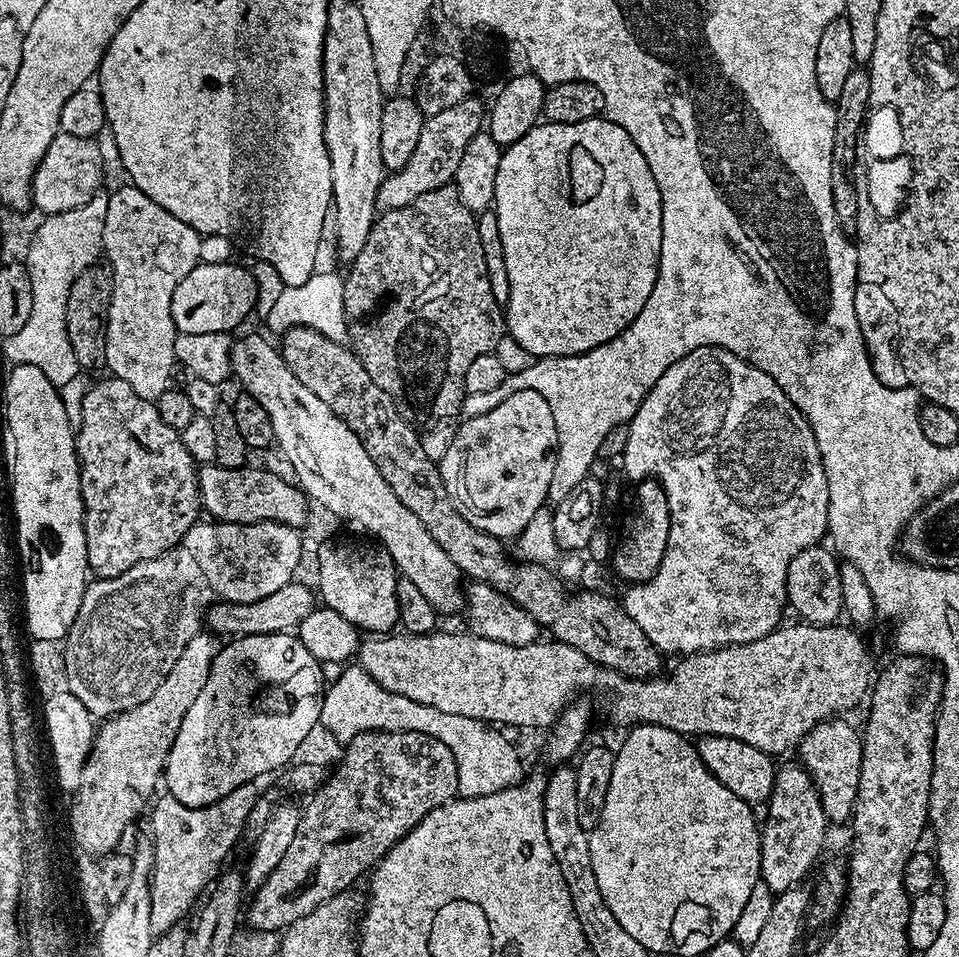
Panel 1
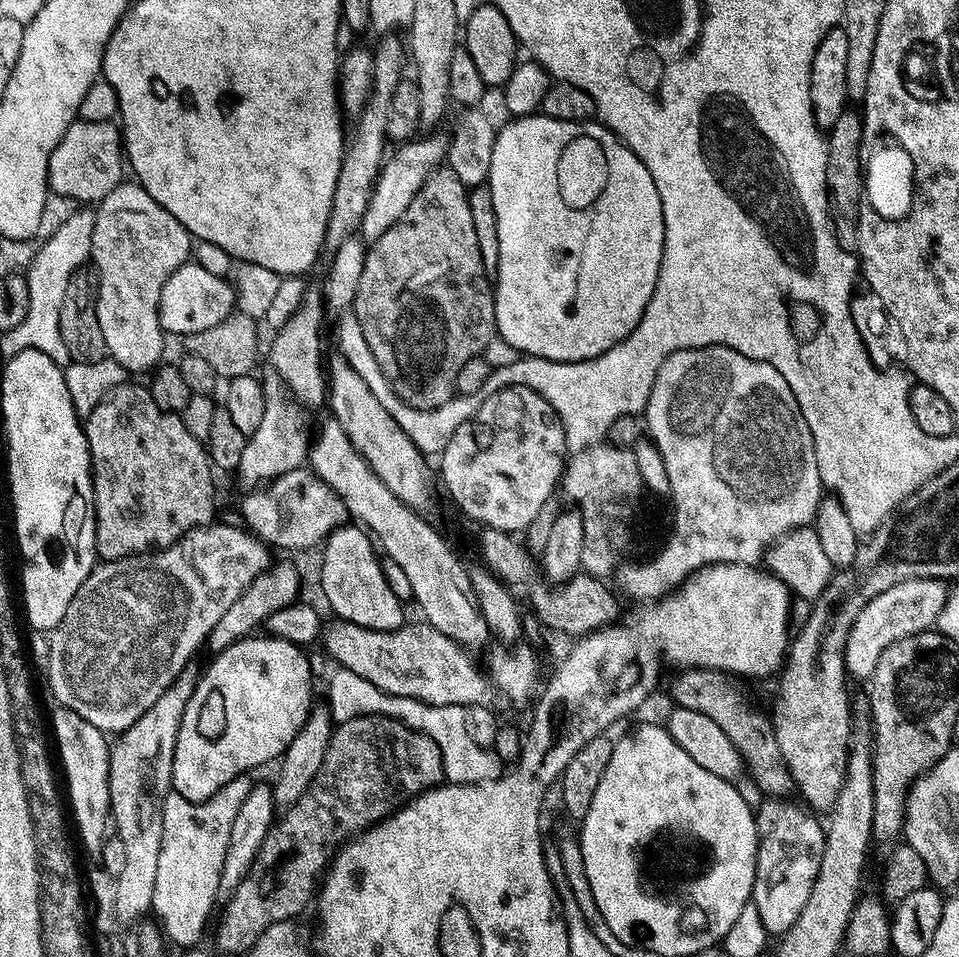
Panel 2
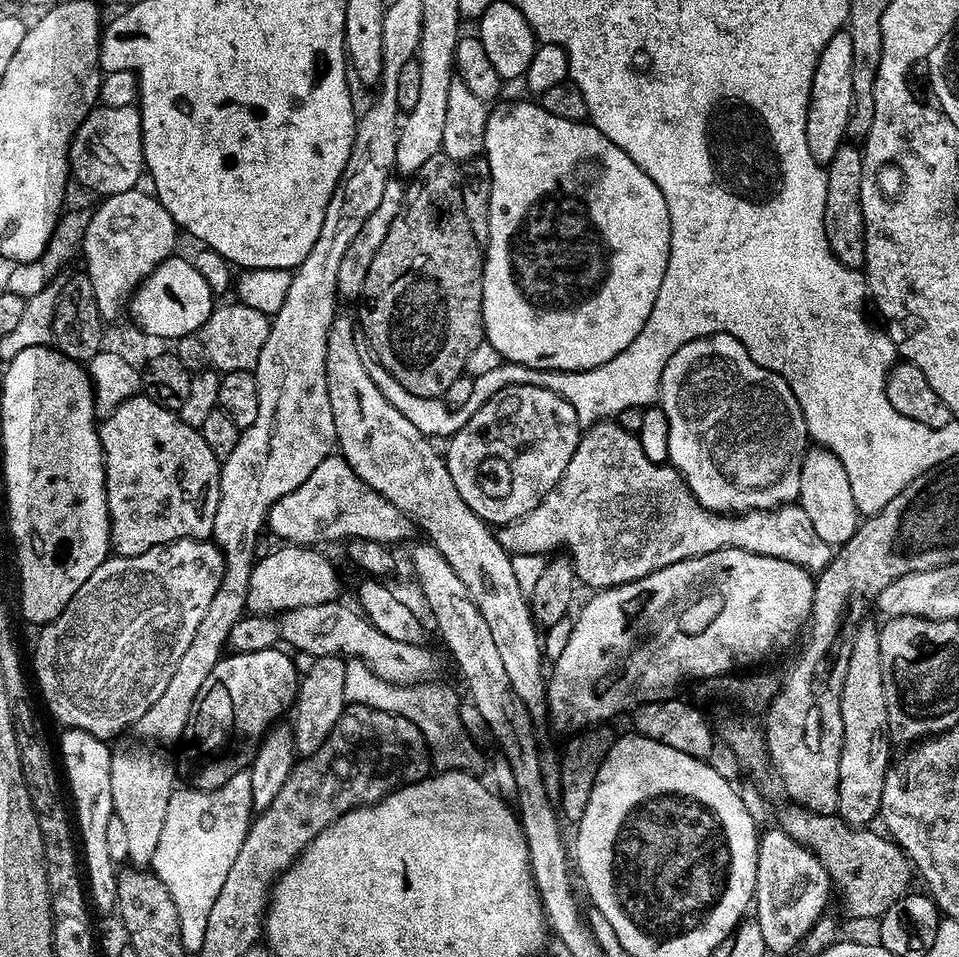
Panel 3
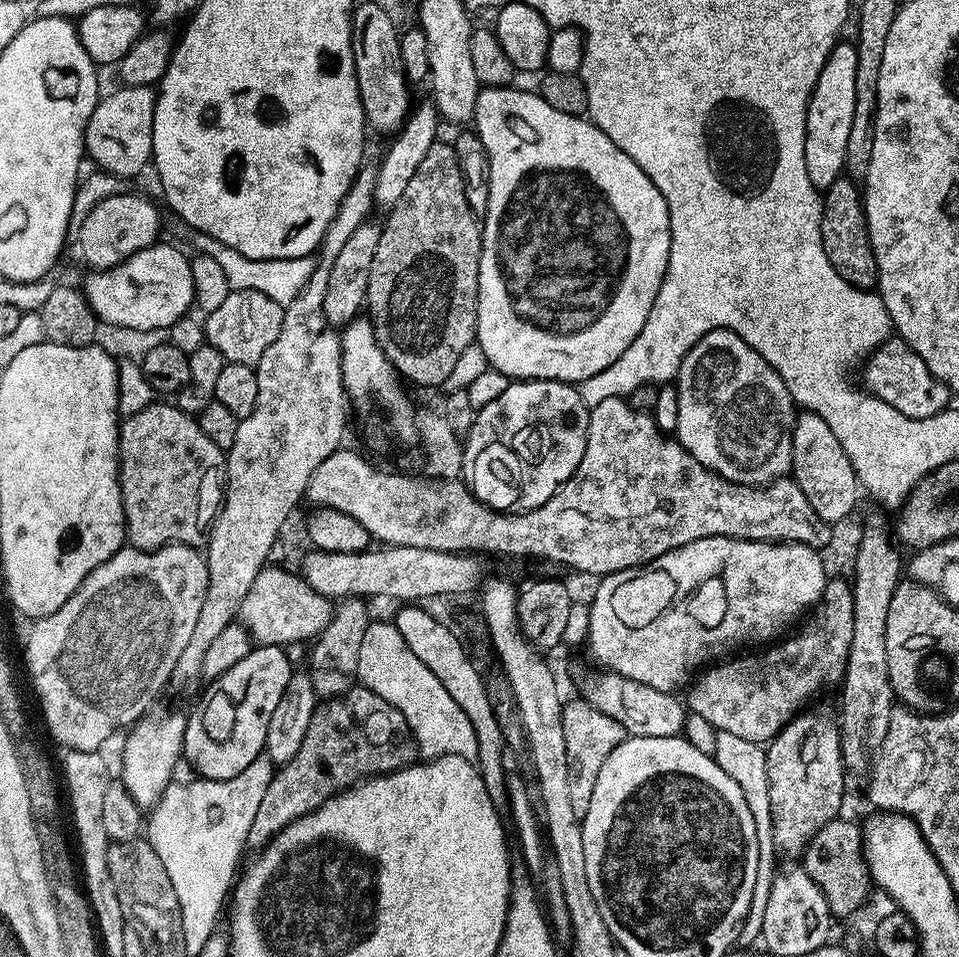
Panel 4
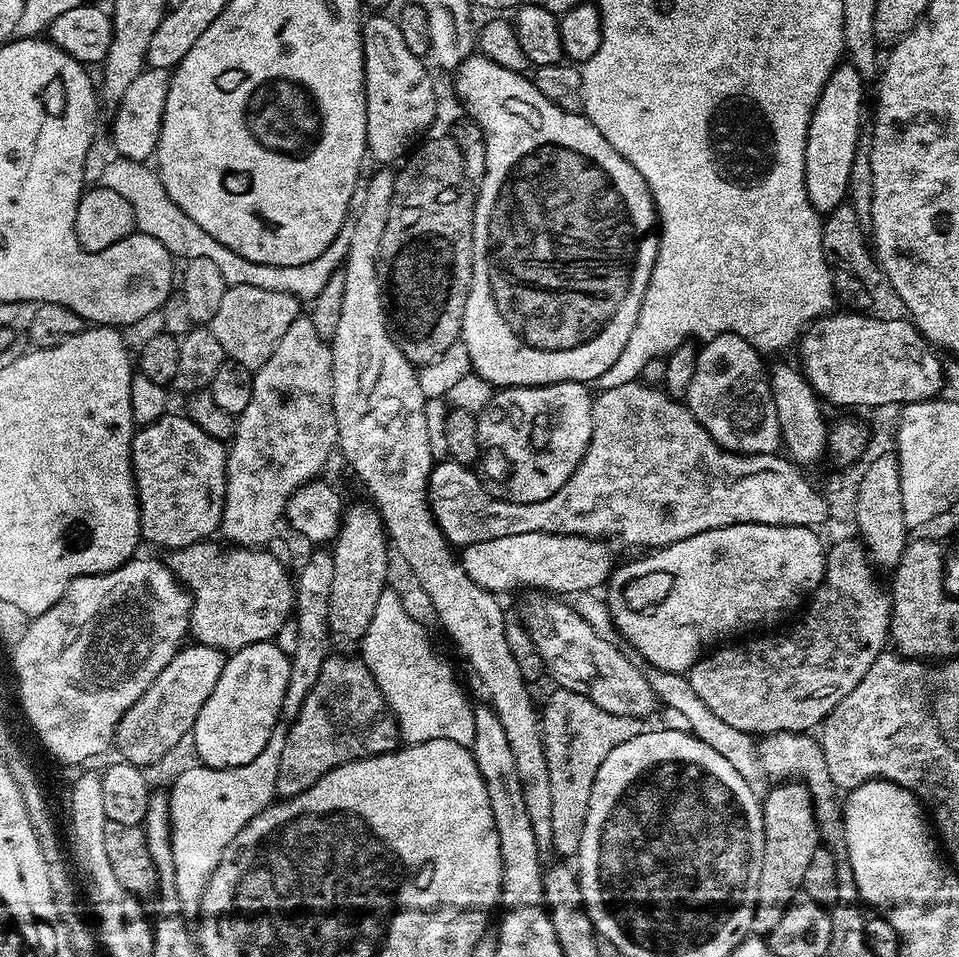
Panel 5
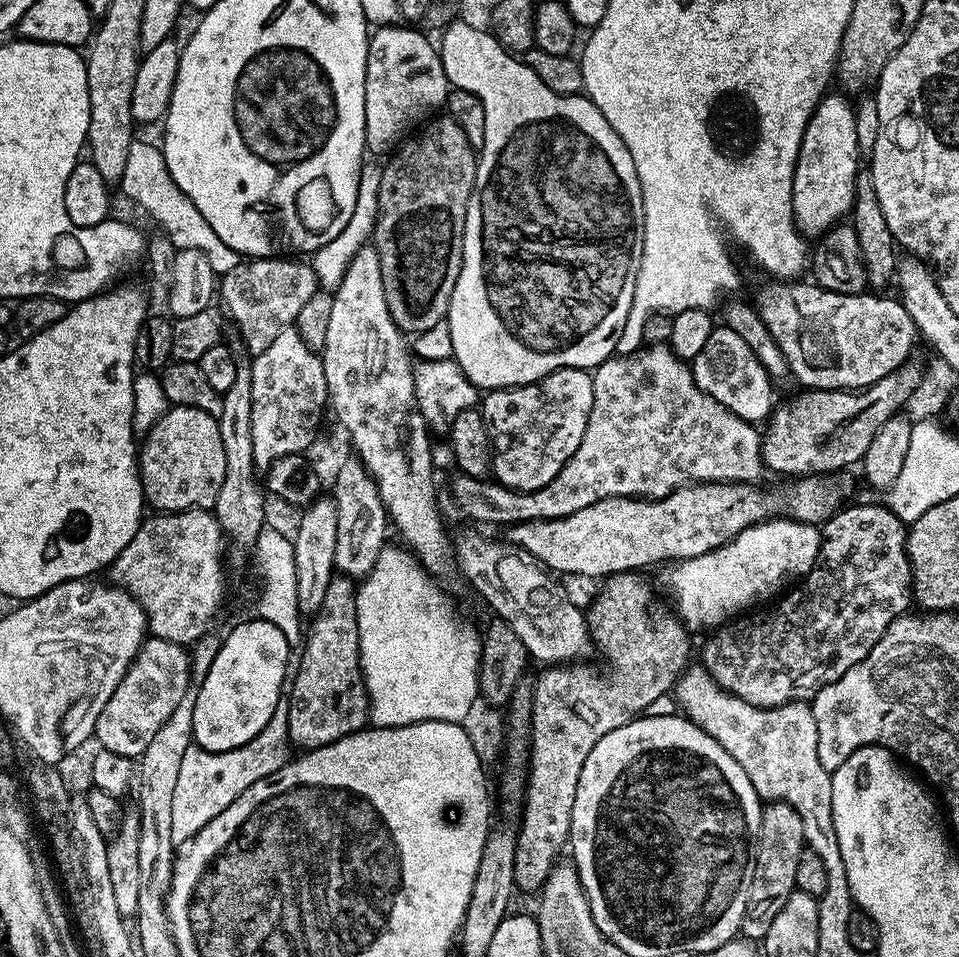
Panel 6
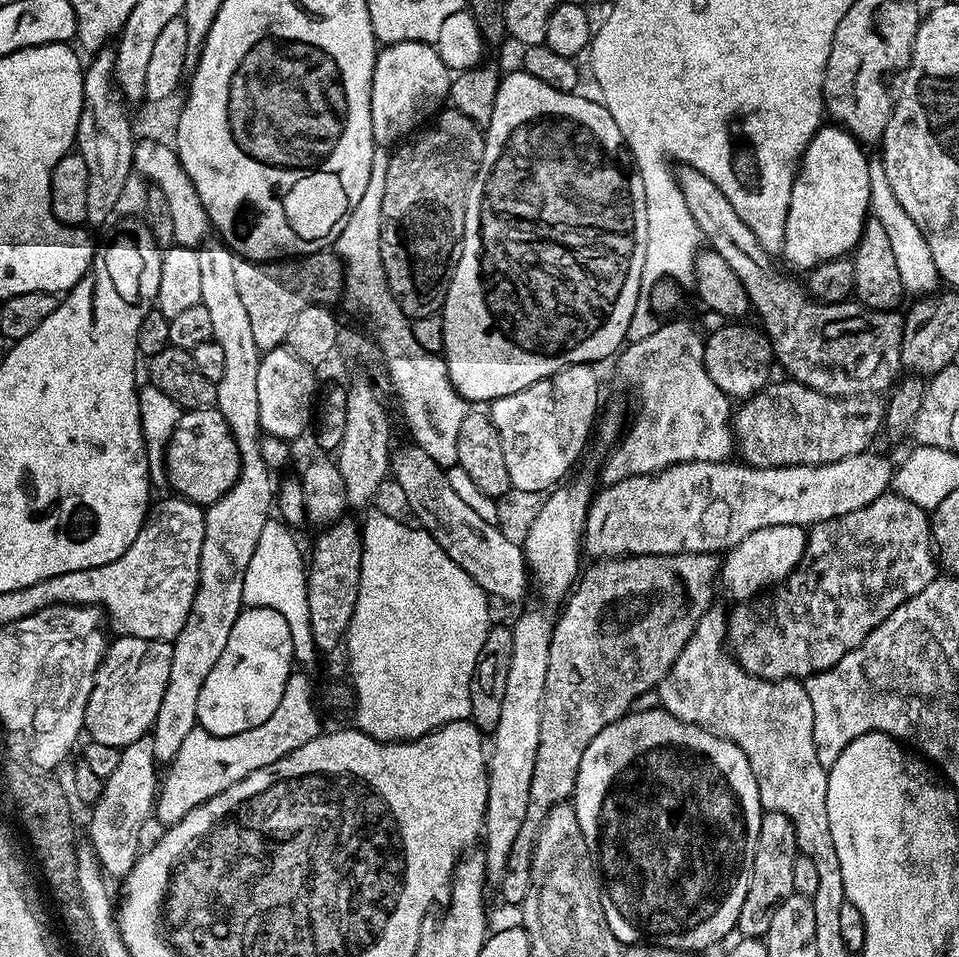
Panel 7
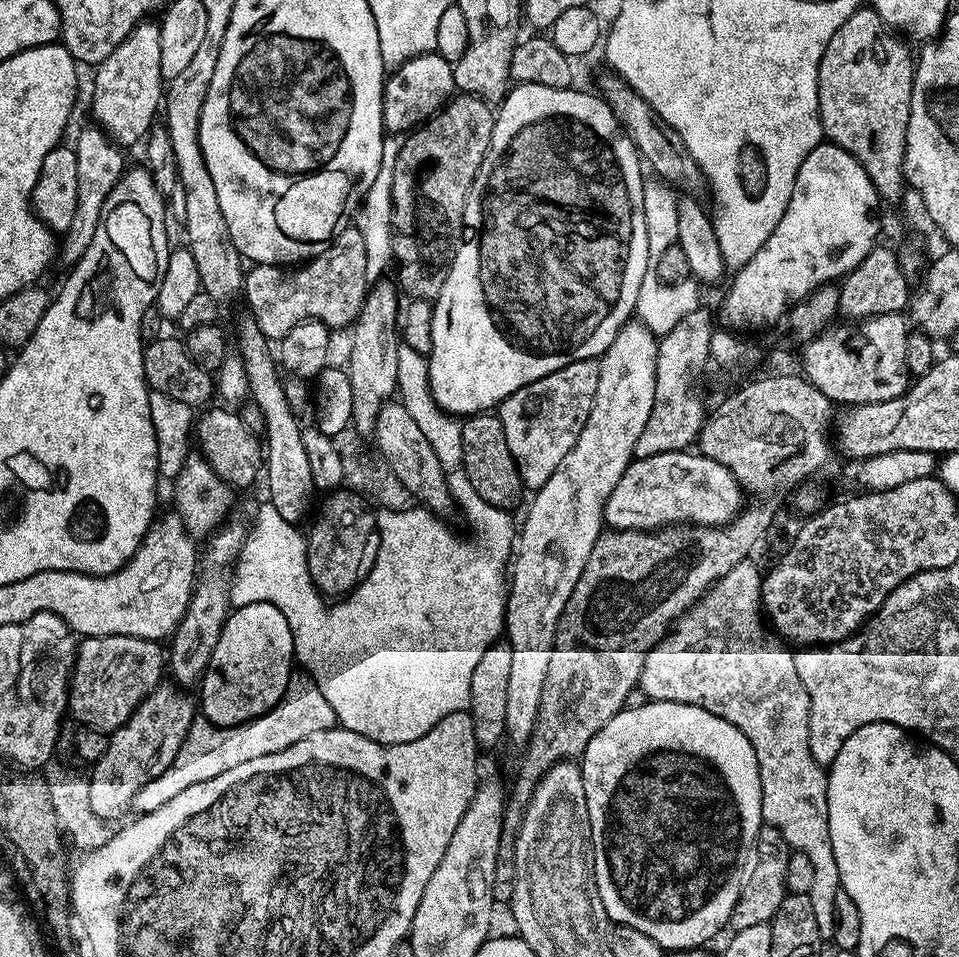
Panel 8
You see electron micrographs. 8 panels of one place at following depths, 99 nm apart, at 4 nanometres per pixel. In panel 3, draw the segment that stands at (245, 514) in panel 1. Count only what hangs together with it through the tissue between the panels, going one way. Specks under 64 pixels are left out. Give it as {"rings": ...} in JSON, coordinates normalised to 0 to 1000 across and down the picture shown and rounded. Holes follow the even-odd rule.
{"rings":[[[353,474],[341,476],[338,482],[298,520],[286,525],[279,535],[278,555],[289,560],[289,565],[304,571],[338,571],[341,564],[370,562],[390,564],[396,568],[413,571],[432,555],[432,548],[419,533],[410,531],[401,518],[396,517],[359,482]]]}

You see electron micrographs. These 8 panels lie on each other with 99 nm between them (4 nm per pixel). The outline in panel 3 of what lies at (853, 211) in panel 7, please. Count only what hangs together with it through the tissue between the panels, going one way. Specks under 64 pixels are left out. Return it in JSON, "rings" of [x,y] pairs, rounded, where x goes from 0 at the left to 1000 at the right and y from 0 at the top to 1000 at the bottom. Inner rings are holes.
{"rings":[[[877,31],[861,44],[857,56],[853,61],[853,69],[849,73],[847,93],[843,103],[843,122],[840,123],[840,153],[845,153],[845,161],[855,171],[862,172],[874,161],[877,150],[881,149],[884,142],[884,124],[886,123],[886,111],[888,110],[888,91],[886,90],[886,69],[891,69],[891,56],[886,45],[886,36],[883,31]]]}

